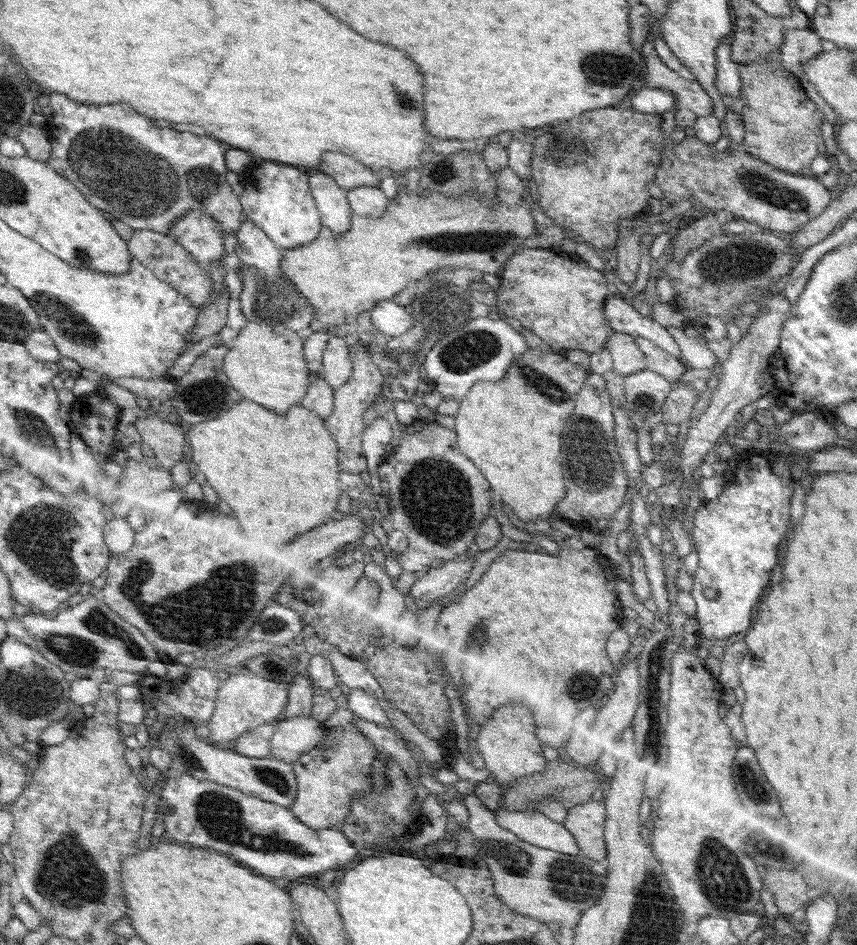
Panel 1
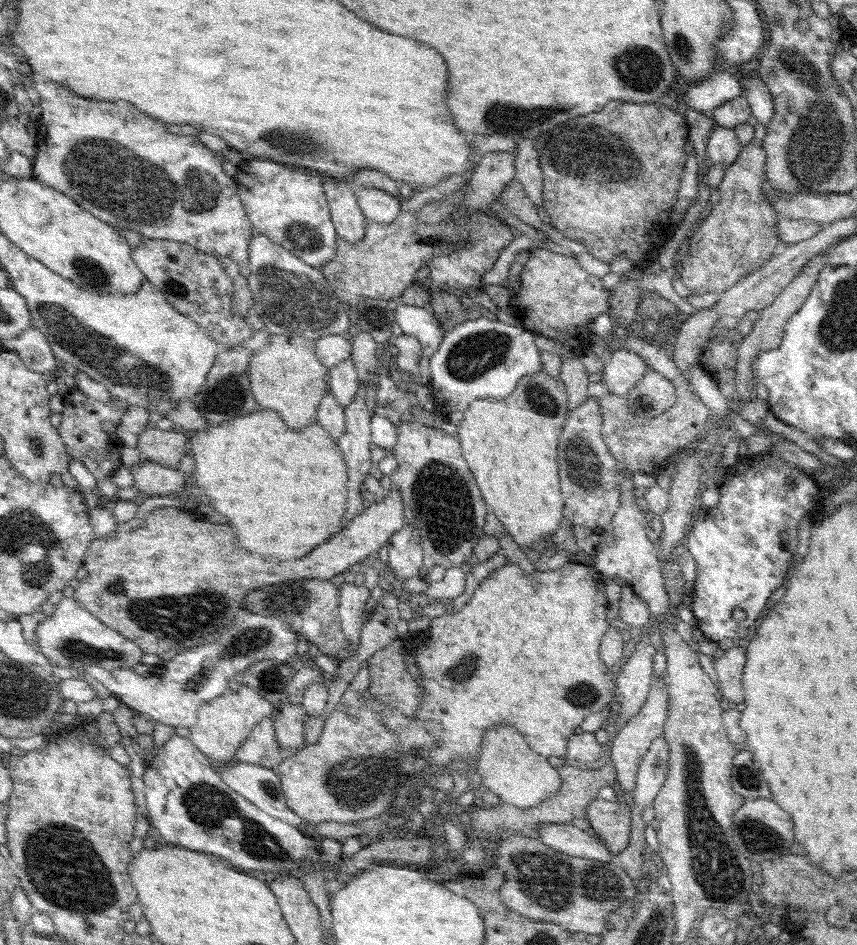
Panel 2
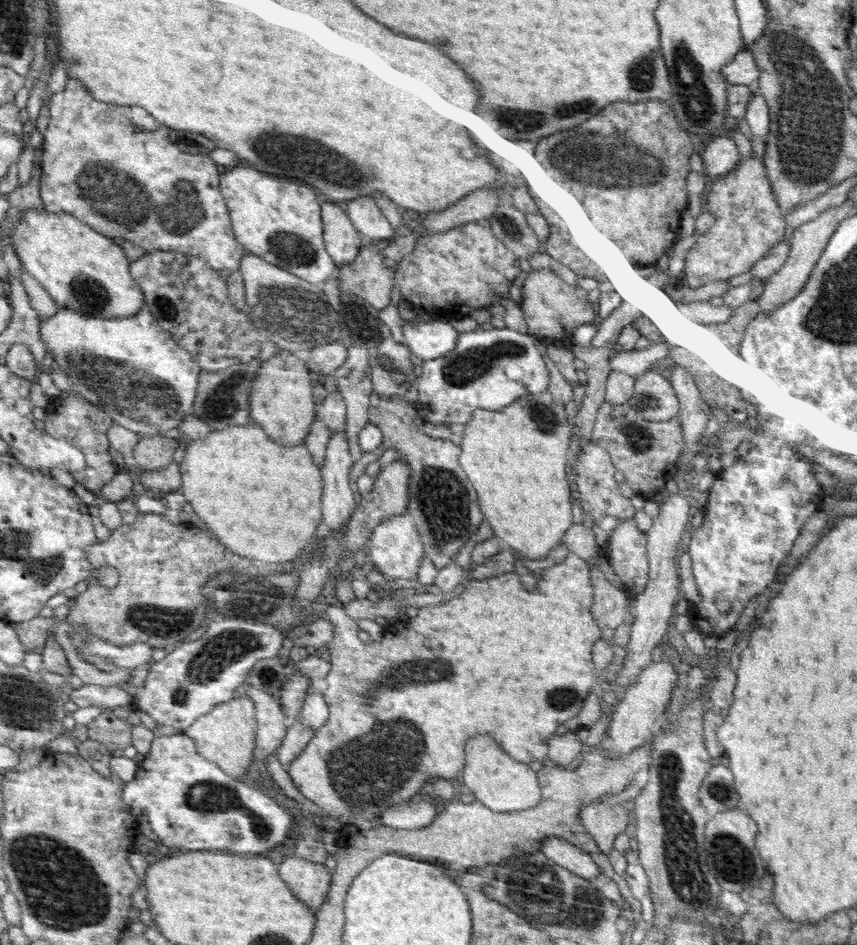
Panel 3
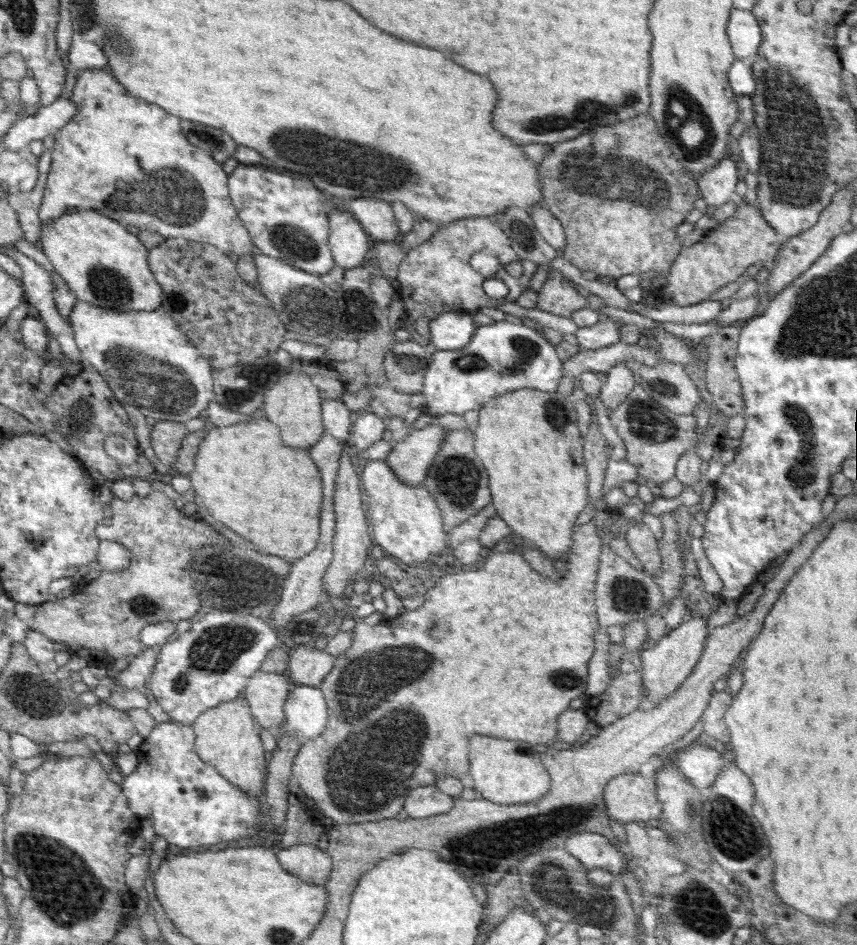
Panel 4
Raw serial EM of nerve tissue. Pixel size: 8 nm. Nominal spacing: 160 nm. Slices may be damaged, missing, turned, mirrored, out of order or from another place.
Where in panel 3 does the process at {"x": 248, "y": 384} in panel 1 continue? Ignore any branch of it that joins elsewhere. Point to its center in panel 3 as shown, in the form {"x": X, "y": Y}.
{"x": 280, "y": 398}

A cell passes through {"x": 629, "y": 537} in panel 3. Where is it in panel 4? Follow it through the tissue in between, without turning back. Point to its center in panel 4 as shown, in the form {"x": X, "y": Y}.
{"x": 640, "y": 538}

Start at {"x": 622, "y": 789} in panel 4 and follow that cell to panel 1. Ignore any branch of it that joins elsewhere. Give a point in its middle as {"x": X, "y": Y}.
{"x": 587, "y": 821}

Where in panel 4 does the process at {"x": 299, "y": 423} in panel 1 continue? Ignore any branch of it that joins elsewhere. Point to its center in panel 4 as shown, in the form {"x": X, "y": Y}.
{"x": 272, "y": 494}

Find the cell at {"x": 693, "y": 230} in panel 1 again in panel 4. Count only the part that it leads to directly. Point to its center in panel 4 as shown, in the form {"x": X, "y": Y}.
{"x": 723, "y": 255}

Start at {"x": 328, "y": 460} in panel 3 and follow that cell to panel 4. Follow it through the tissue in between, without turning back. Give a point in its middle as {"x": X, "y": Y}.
{"x": 351, "y": 544}

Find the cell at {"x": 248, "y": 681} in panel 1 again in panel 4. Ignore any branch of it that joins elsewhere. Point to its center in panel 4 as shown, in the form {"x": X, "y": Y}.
{"x": 228, "y": 738}

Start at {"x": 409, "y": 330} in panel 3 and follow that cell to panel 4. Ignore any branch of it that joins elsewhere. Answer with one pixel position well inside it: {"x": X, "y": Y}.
{"x": 451, "y": 331}

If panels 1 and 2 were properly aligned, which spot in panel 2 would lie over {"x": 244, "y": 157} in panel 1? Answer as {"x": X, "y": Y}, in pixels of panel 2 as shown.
{"x": 249, "y": 158}

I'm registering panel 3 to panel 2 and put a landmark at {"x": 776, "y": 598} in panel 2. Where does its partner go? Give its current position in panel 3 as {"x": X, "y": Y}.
{"x": 770, "y": 600}

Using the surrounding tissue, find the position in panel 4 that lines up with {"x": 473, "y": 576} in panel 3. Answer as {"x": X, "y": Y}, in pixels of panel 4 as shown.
{"x": 485, "y": 559}

